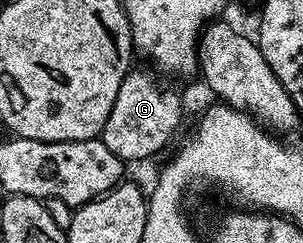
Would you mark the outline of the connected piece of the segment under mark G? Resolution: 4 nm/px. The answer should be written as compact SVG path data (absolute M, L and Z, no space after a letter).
M129 69L122 80L122 88L118 88L118 96L114 99L114 108L110 108L110 116L99 137L106 148L110 148L110 152L114 152L114 156L121 158L125 164L154 157L175 136L180 126L180 117L184 114L179 96L159 86L156 83L157 75L151 69L136 69Z

